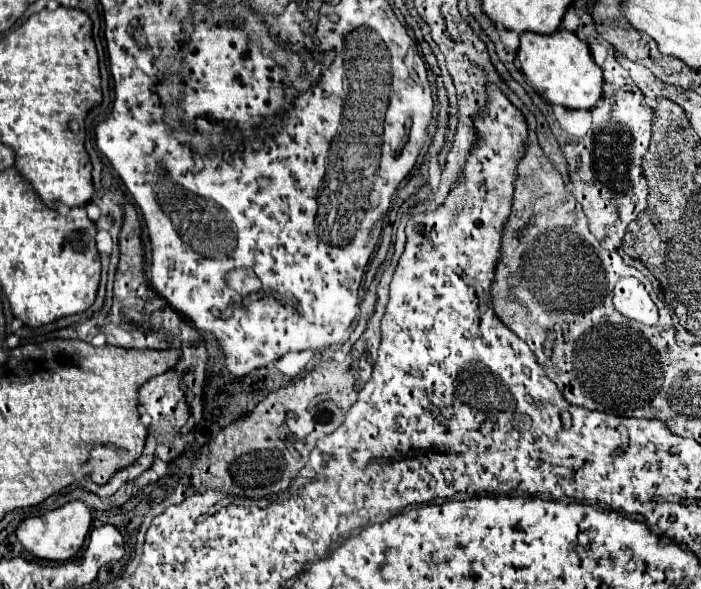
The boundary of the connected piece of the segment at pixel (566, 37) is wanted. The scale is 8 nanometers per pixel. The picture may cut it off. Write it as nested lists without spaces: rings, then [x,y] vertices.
[[[559,29],[555,31],[555,35],[531,35],[531,33],[521,35],[517,57],[519,57],[519,67],[527,77],[527,81],[533,85],[535,91],[541,91],[541,97],[545,97],[545,101],[549,101],[551,105],[561,105],[565,109],[591,109],[601,97],[601,85],[603,85],[601,69],[591,59],[587,43],[579,41],[575,33],[565,33]]]

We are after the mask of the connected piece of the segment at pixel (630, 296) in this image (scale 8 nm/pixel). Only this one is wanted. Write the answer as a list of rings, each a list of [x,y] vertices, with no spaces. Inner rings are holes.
[[[623,277],[617,281],[613,289],[613,307],[617,313],[641,323],[641,325],[657,325],[659,311],[645,291],[643,283],[635,277]]]

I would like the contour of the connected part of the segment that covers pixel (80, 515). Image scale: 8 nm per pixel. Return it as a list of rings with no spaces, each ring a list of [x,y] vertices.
[[[77,499],[41,517],[25,519],[17,529],[17,539],[35,557],[51,559],[51,561],[69,561],[81,549],[89,531],[91,531],[91,511],[81,499]]]

